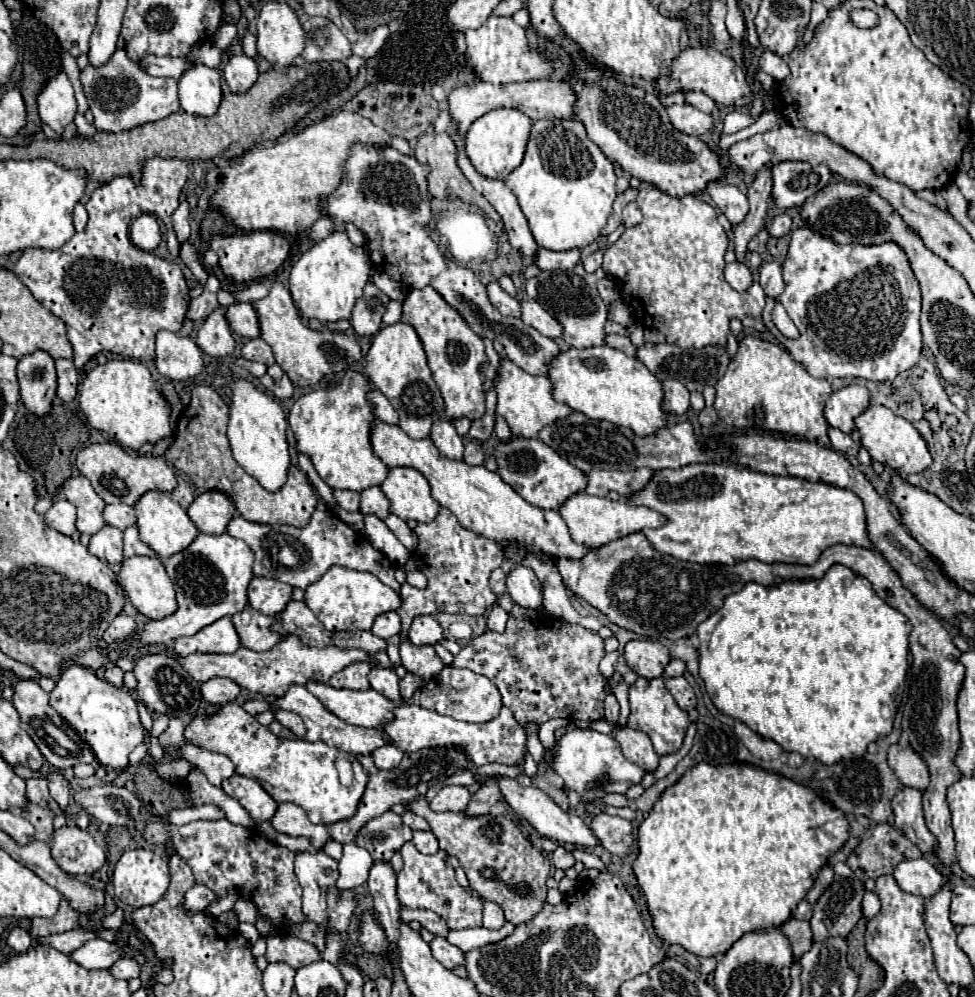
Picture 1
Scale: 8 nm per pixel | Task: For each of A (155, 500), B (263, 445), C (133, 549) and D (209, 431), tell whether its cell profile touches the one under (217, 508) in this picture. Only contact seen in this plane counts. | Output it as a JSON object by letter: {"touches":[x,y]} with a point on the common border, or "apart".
{"A":{"touches":[191,521]},"B":"apart","C":"apart","D":{"touches":[221,493]}}

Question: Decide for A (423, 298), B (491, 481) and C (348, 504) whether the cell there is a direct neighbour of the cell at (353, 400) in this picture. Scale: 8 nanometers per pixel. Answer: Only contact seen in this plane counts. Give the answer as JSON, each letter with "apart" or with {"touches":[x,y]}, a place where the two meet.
{"A":"apart","B":{"touches":[372,449]},"C":{"touches":[347,489]}}

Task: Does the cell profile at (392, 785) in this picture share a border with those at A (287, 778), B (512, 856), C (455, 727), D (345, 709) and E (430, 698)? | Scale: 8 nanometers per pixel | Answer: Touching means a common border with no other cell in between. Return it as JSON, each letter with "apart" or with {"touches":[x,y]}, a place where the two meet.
{"A":{"touches":[357,805]},"B":{"touches":[415,798]},"C":{"touches":[446,748]},"D":"apart","E":"apart"}

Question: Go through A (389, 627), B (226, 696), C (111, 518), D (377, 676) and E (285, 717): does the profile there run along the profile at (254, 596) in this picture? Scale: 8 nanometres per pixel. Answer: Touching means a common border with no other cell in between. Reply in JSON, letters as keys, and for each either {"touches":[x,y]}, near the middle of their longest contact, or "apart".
{"A":"apart","B":"apart","C":"apart","D":"apart","E":"apart"}

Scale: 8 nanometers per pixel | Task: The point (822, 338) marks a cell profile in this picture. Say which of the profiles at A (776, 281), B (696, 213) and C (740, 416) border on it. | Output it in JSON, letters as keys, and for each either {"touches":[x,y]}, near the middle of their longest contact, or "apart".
{"A":{"touches":[784,285]},"B":{"touches":[763,306]},"C":{"touches":[801,363]}}

